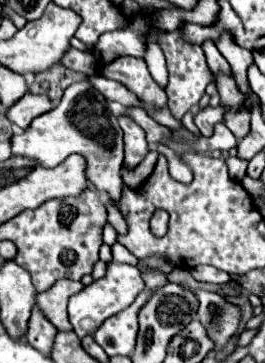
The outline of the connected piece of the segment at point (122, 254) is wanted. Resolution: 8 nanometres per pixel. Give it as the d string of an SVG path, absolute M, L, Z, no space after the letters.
M118 242L112 246L112 254L114 254L114 260L120 262L120 264L132 264L132 266L138 264L138 258L134 254L130 254L130 250L120 246Z

